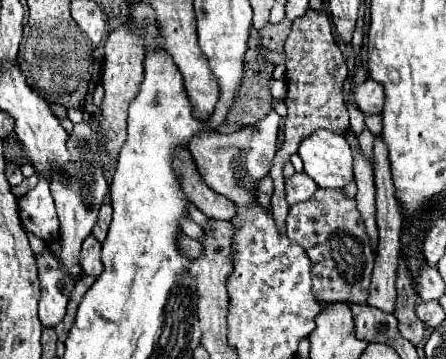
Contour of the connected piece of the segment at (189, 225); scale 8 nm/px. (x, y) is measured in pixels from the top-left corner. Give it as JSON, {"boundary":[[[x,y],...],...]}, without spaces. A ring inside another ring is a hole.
{"boundary":[[[182,217],[179,219],[179,223],[180,223],[182,232],[185,235],[197,241],[200,241],[204,238],[203,229],[198,224],[196,224],[191,218]]]}

